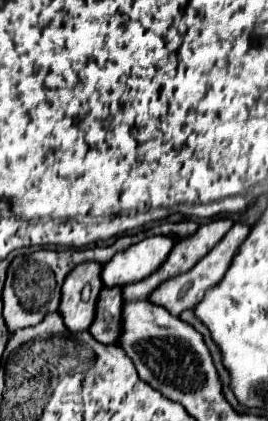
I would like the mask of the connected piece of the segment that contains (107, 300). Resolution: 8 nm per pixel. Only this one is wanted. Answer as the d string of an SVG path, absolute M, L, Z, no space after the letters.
M103 288L99 296L97 316L89 332L101 344L117 344L123 328L123 290L121 288Z

